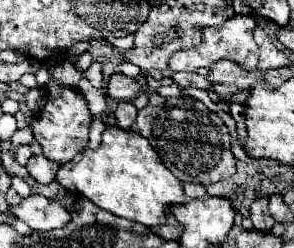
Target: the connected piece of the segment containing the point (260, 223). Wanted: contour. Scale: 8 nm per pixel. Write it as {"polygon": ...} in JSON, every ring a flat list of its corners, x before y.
{"polygon":[[256,199,250,205,250,219,254,223,256,231,270,231,274,227,274,219,268,213,268,199]]}

